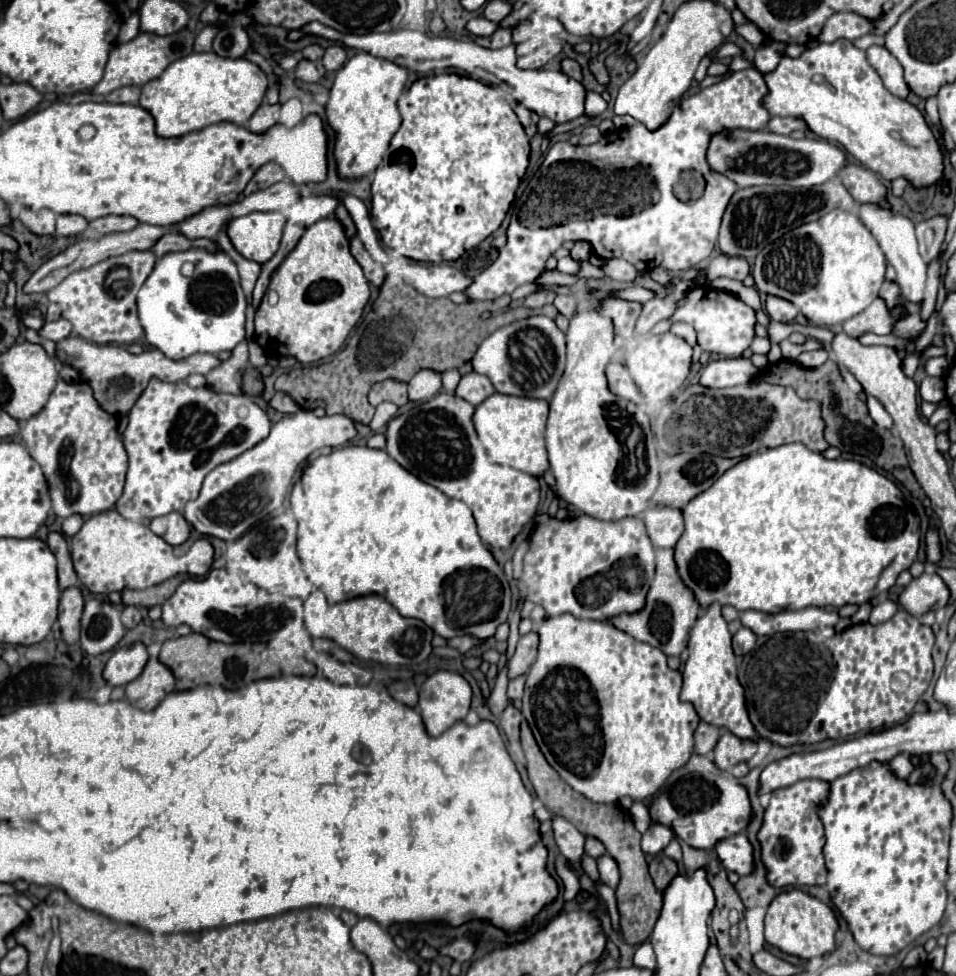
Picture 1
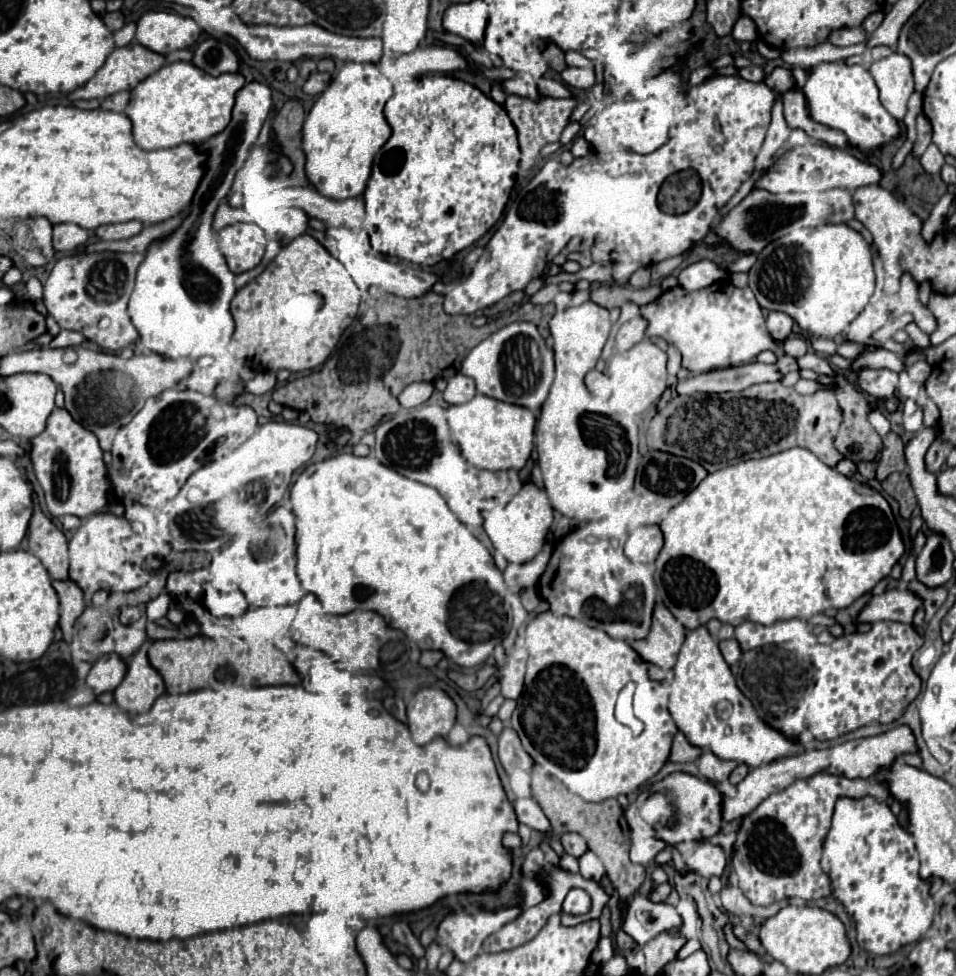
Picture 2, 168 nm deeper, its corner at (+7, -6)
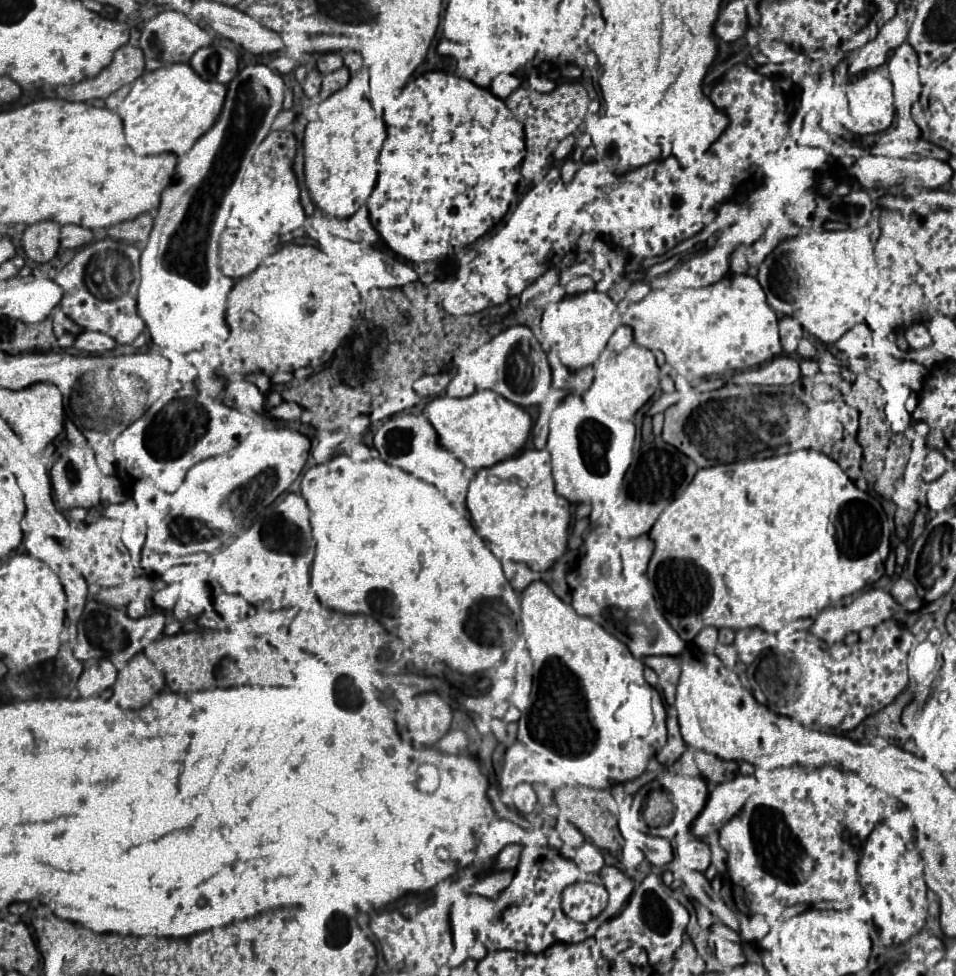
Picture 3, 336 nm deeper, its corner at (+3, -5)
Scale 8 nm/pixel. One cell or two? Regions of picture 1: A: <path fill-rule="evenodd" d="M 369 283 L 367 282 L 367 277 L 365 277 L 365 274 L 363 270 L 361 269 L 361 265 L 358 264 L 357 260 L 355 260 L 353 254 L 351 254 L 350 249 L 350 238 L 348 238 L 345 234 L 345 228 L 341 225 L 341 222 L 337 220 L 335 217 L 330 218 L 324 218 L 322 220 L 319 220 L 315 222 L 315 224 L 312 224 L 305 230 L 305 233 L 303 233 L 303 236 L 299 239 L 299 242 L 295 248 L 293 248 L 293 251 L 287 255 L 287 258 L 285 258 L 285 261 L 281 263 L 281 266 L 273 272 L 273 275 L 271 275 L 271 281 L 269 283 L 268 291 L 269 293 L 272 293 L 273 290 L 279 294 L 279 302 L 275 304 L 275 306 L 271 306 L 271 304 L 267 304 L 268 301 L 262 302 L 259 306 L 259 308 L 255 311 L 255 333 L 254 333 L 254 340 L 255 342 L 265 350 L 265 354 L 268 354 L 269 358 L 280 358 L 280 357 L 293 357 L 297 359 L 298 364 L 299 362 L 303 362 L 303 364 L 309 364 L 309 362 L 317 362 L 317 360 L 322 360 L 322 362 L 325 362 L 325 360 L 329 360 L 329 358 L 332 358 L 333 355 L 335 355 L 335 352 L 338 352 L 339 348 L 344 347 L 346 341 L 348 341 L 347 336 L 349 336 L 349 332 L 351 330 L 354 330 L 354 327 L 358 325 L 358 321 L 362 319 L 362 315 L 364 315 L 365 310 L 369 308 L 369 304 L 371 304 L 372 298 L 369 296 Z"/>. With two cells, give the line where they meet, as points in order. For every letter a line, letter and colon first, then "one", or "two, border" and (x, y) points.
A: one

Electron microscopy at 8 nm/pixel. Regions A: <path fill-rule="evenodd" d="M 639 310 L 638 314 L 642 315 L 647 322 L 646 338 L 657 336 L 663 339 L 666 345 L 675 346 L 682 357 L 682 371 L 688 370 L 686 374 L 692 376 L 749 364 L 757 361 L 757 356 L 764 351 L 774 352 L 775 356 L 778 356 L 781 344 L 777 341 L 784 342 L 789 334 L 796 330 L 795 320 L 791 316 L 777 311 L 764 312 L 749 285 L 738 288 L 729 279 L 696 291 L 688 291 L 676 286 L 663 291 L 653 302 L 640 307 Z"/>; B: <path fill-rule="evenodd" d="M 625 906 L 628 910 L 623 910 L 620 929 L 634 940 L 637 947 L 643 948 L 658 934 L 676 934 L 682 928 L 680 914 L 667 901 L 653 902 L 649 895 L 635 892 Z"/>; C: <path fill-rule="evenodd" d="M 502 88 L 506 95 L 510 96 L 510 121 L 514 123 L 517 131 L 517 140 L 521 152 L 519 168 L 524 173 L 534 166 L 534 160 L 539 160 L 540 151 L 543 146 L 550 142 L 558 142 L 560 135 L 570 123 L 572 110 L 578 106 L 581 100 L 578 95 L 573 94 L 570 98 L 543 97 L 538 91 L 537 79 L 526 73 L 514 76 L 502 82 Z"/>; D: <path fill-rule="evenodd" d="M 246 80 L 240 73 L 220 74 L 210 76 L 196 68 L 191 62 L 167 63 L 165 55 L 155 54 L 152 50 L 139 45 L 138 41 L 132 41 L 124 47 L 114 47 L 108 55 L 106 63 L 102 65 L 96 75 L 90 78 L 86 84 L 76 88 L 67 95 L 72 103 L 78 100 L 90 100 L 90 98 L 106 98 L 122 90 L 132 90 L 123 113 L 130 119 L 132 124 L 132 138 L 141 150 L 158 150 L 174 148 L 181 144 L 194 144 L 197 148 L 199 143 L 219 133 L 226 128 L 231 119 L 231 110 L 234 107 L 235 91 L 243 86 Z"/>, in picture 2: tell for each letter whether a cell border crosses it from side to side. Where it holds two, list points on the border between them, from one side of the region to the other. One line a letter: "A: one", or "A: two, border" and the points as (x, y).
A: two, border (766, 312), (767, 330), (777, 340)
B: one
C: two, border (510, 94), (516, 93), (531, 98), (539, 98), (541, 95)
D: two, border (167, 63), (144, 77), (131, 89)

